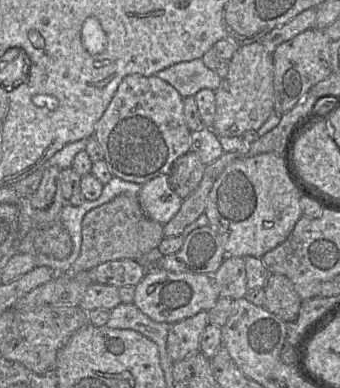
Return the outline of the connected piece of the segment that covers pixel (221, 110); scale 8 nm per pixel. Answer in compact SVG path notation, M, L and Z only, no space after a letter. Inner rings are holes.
M255 42L237 47L229 60L227 75L214 91L216 99L216 113L212 129L218 137L242 136L249 130L258 130L274 112L274 85L273 85L273 56L261 42Z

